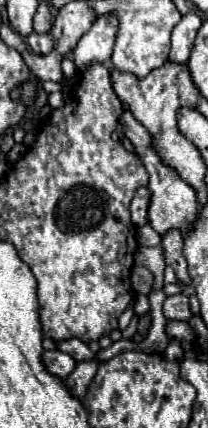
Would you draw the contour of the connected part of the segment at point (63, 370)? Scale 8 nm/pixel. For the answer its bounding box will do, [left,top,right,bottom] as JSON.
[42,350,76,380]

